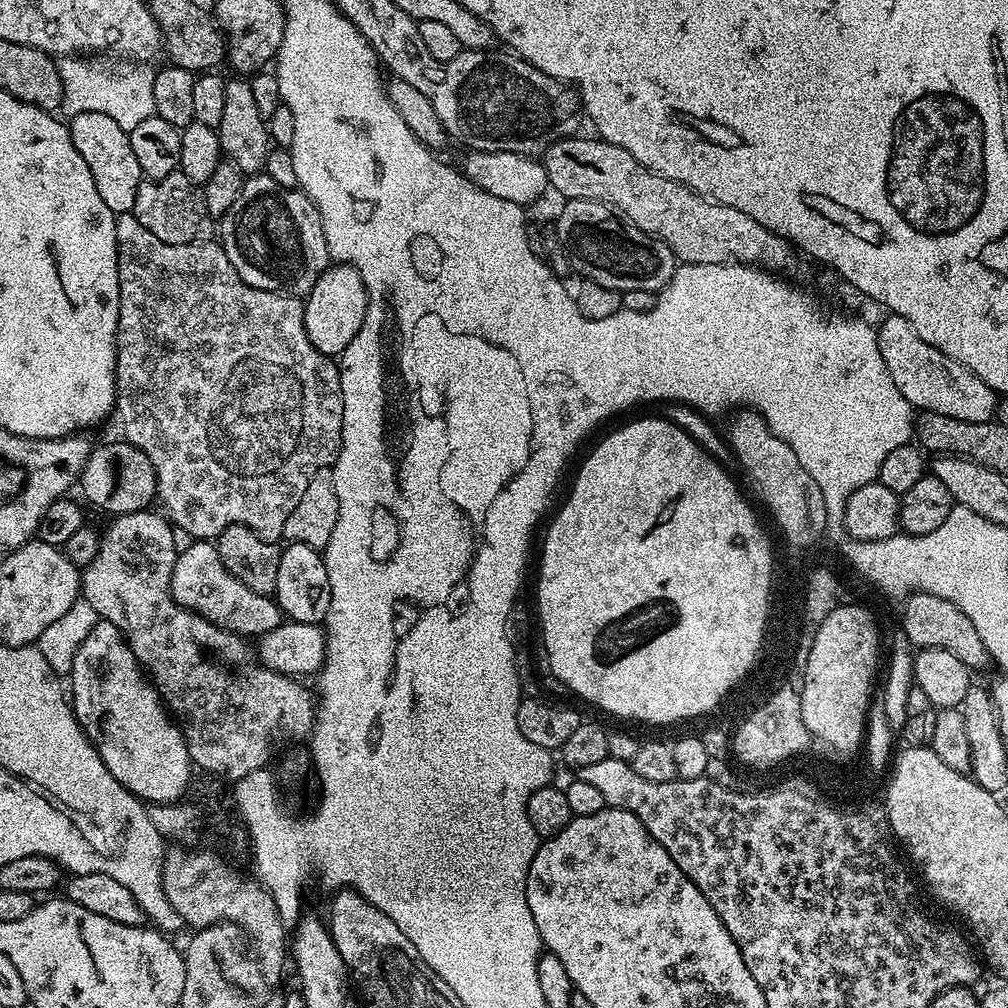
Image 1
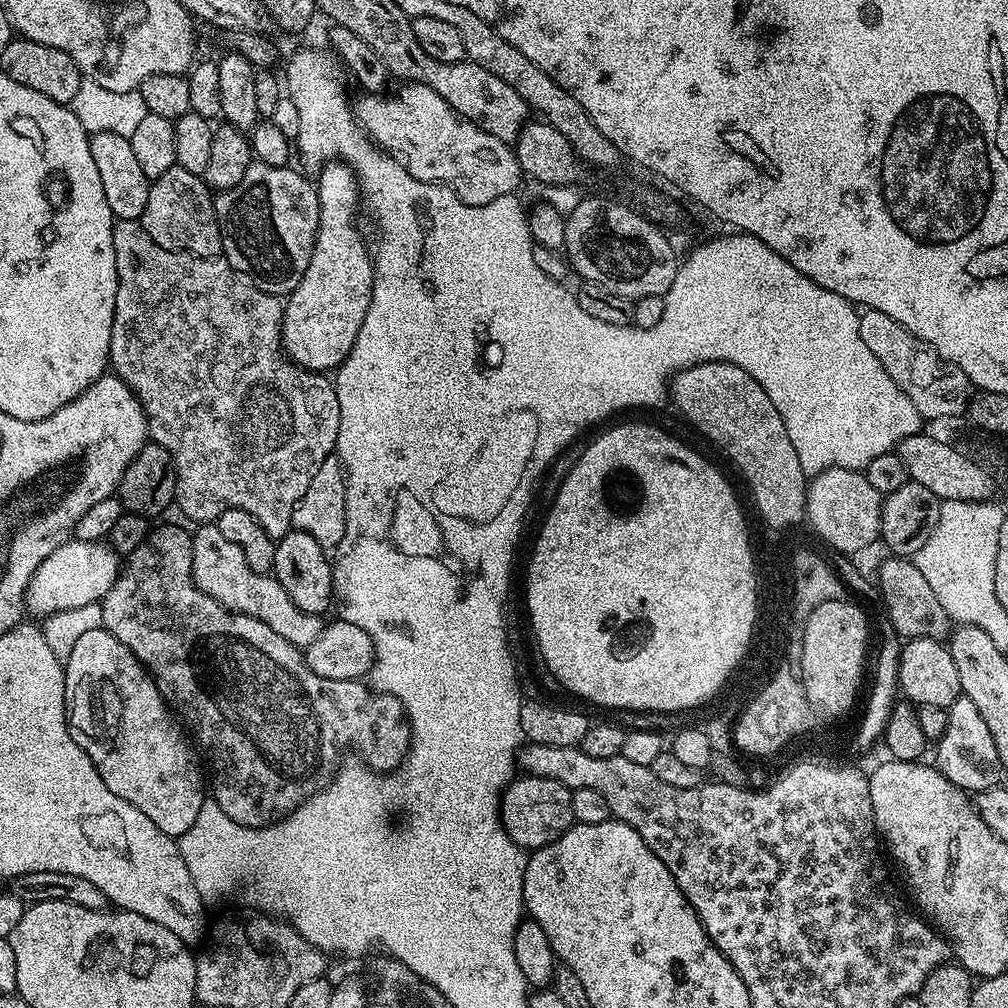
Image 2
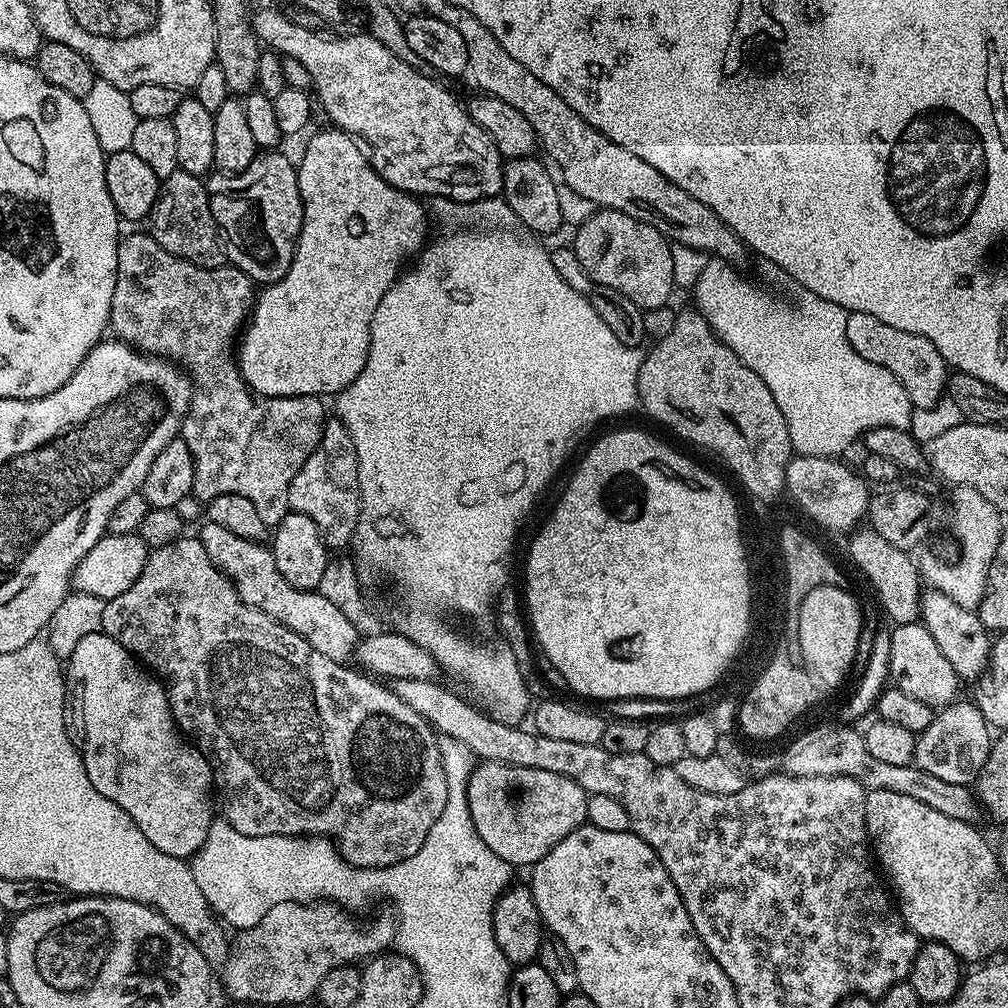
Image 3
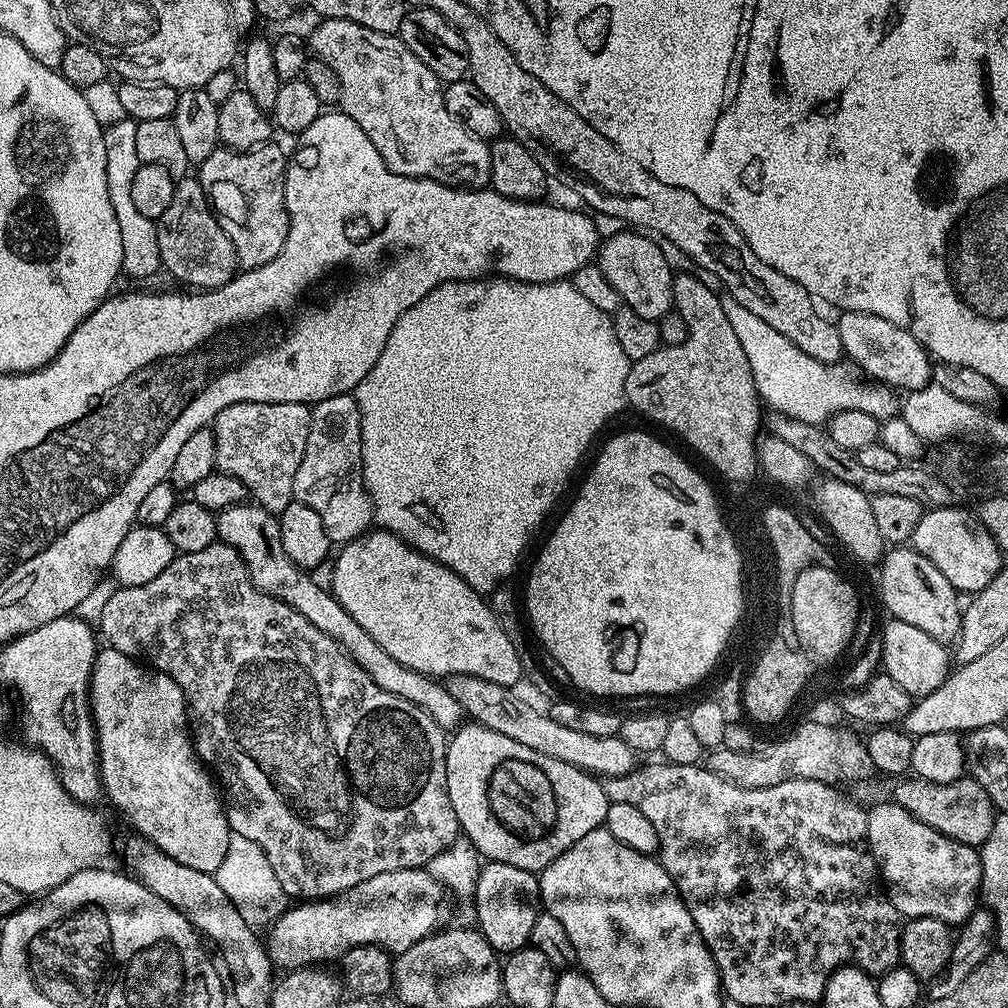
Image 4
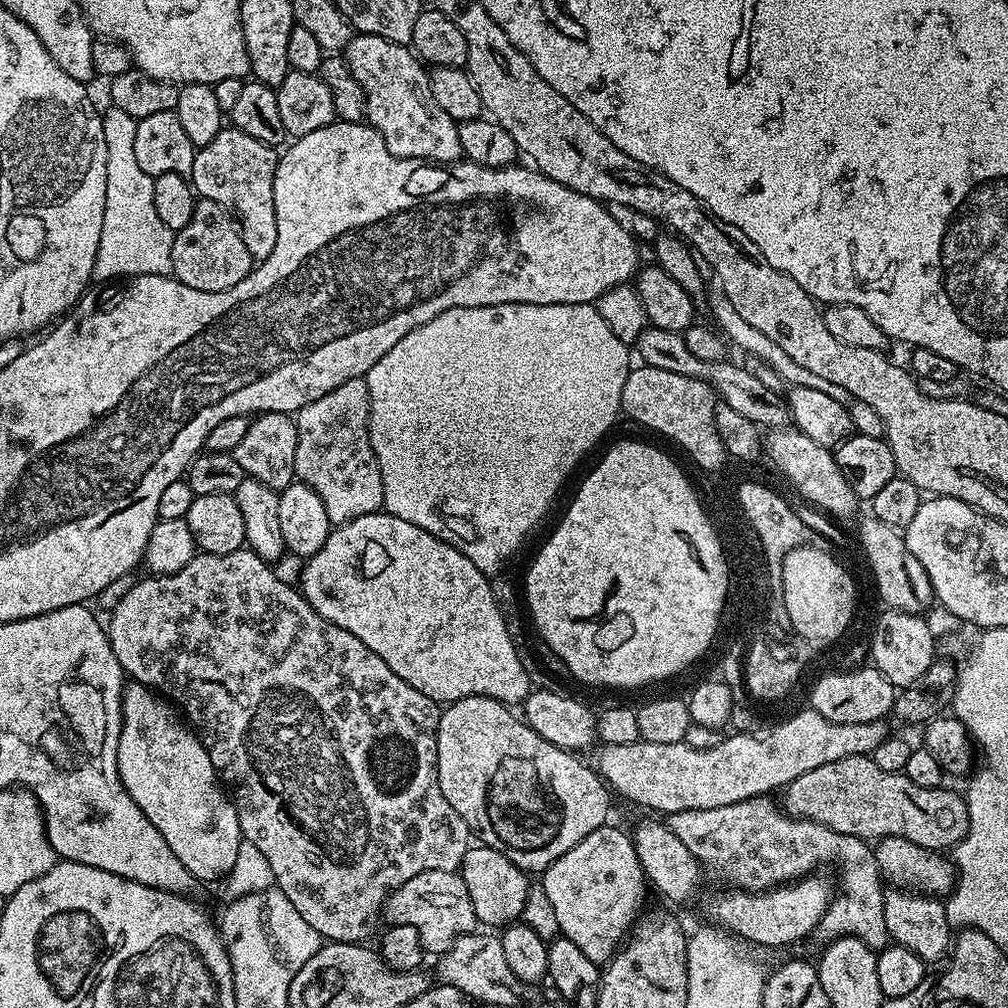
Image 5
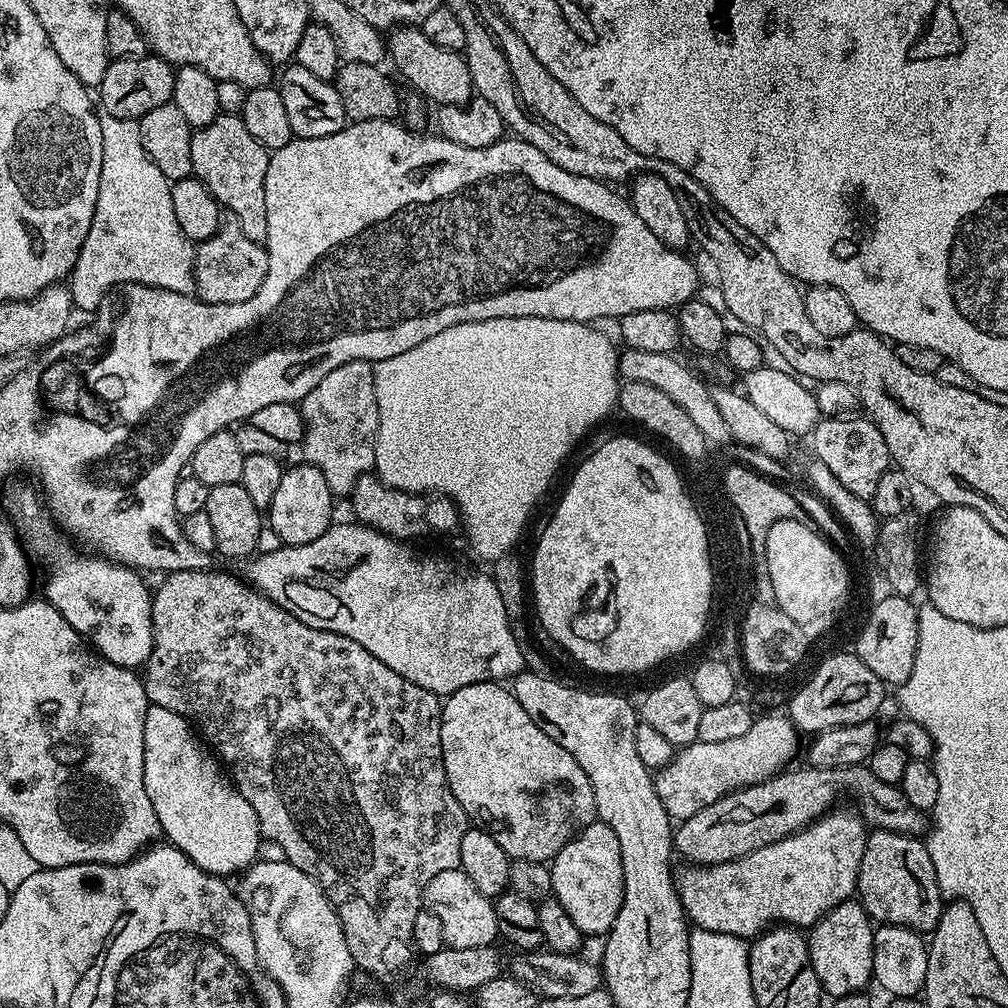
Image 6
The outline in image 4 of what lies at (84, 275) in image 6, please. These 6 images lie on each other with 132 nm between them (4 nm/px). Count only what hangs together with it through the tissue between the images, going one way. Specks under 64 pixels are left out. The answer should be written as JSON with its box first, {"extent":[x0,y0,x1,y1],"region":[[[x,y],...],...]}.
{"extent":[104,119,161,280],"region":[[[122,119],[107,125],[104,129],[106,142],[106,190],[110,194],[110,206],[114,206],[114,218],[118,218],[118,231],[122,233],[122,272],[126,277],[144,280],[157,271],[161,271],[160,251],[158,250],[158,234],[156,221],[146,218],[134,206],[130,194],[130,185],[134,182],[134,174],[140,169],[138,158],[137,121]]]}

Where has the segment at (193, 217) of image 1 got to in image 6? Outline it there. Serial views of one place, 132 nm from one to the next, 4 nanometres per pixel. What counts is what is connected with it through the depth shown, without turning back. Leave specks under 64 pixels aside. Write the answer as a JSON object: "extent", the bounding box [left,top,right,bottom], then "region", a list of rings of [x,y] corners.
{"extent":[195,214,268,304],"region":[[[231,214],[225,215],[217,226],[216,233],[199,241],[195,245],[195,250],[195,295],[208,304],[246,302],[246,298],[250,298],[256,293],[258,286],[262,286],[262,278],[266,278],[268,273],[267,247],[246,238],[242,226],[238,226],[238,218]]]}

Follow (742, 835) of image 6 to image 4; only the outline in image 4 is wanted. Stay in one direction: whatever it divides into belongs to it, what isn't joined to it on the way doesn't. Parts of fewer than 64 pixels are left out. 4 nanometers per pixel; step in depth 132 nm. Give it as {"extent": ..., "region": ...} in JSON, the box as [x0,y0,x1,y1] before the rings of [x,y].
{"extent":[891,778,998,846],"region":[[[904,778],[893,790],[891,799],[900,804],[912,817],[926,826],[938,830],[943,836],[954,838],[963,844],[982,846],[996,825],[998,813],[993,808],[986,790],[971,778],[961,778],[949,784],[929,784],[919,778]]]}

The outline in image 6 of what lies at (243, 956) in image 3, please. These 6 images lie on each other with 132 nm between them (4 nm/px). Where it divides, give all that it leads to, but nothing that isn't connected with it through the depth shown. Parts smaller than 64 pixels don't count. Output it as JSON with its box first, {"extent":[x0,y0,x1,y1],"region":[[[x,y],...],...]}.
{"extent":[423,868,497,948],"region":[[[451,868],[438,874],[426,886],[423,903],[442,922],[444,942],[450,948],[486,948],[497,939],[496,905],[483,896],[460,868]]]}

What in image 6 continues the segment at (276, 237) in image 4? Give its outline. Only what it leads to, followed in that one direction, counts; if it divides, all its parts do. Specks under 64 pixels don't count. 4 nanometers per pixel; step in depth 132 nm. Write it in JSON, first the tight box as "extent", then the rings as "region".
{"extent":[190,114,269,244],"region":[[[236,114],[216,116],[205,128],[195,129],[190,142],[192,176],[212,191],[221,209],[238,218],[238,226],[242,226],[246,238],[259,244],[264,244],[268,238],[264,183],[269,155],[269,149],[260,145]]]}

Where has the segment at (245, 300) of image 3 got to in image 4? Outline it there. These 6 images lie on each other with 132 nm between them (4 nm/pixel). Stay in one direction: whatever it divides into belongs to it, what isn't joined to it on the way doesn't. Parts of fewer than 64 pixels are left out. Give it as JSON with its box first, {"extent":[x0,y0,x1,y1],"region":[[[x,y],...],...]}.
{"extent":[210,402,312,514],"region":[[[238,402],[226,406],[210,425],[216,435],[216,471],[238,478],[255,503],[279,514],[294,503],[294,474],[306,450],[311,417],[312,409],[306,404]]]}

